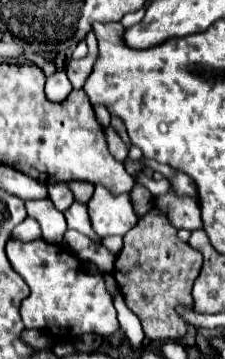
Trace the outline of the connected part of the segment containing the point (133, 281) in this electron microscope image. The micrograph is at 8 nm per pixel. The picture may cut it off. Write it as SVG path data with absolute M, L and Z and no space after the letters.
M150 209L136 227L124 235L124 247L114 263L116 281L126 305L140 317L148 339L178 339L186 333L186 323L174 307L180 303L192 307L190 291L200 267L202 255L188 243L182 243L176 235L176 227L156 209Z

